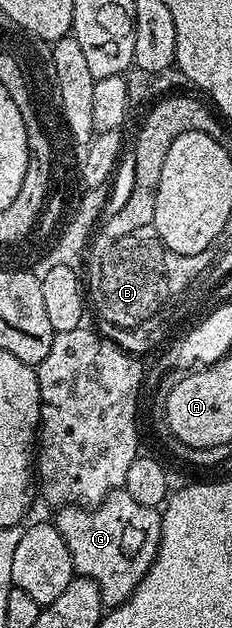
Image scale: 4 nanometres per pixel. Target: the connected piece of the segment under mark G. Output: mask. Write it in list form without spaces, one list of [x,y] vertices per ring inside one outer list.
[[[125,489],[110,491],[90,509],[83,505],[63,505],[58,510],[53,522],[61,537],[65,537],[65,545],[69,545],[76,576],[92,579],[101,593],[104,608],[121,606],[157,557],[162,514],[156,508],[133,501]]]

